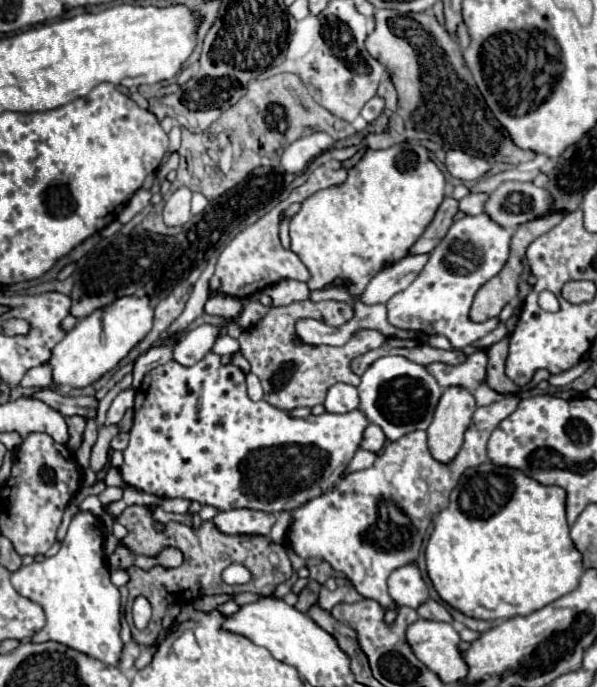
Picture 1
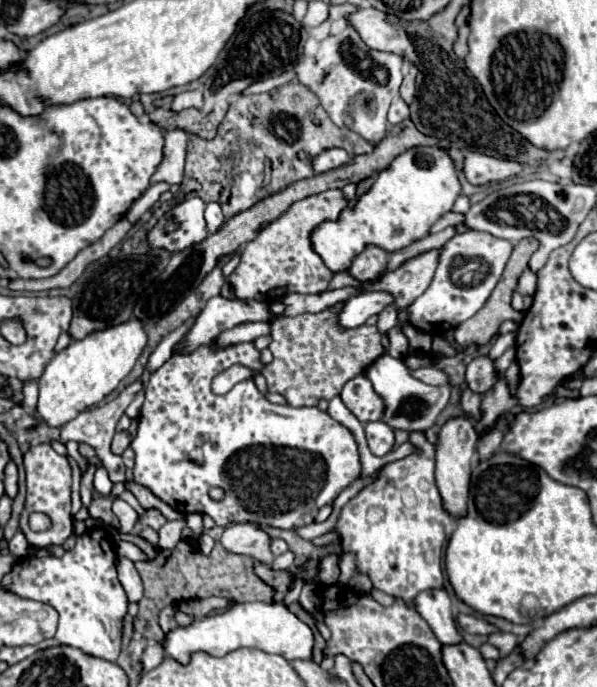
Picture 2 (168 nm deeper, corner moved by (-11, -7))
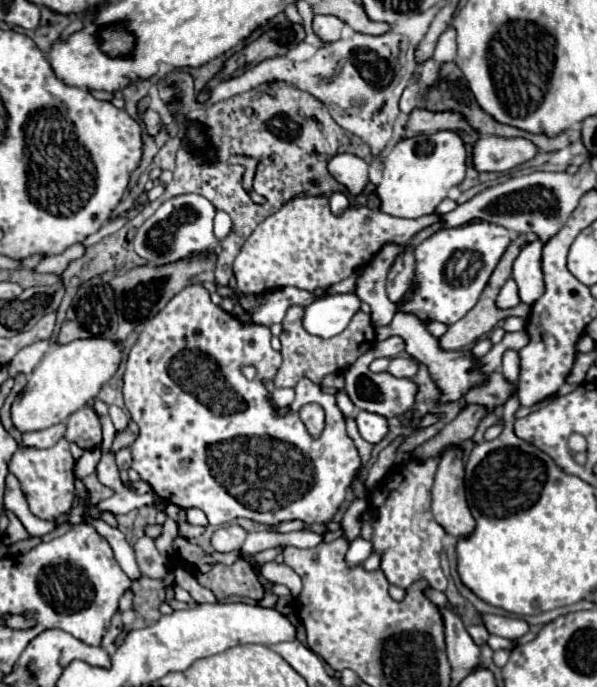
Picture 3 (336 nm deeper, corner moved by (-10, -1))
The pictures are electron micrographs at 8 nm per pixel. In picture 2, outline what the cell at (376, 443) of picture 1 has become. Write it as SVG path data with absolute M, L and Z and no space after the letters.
M367 422L365 424L365 436L369 450L375 456L385 456L393 448L393 428L385 422Z

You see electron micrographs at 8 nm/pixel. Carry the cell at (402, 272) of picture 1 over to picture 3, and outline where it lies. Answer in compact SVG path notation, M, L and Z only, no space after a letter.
M334 294L316 300L306 306L304 328L320 338L332 338L340 334L350 318L360 310L360 298L356 294Z

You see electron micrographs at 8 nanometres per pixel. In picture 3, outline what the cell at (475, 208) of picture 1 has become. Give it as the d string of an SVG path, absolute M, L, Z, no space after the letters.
M322 194L294 198L248 236L232 264L234 278L238 290L244 294L266 294L286 286L302 290L332 286L370 264L386 244L408 244L414 234L438 220L440 214L404 220L366 206L350 206L340 216L334 216L330 212L330 200Z

